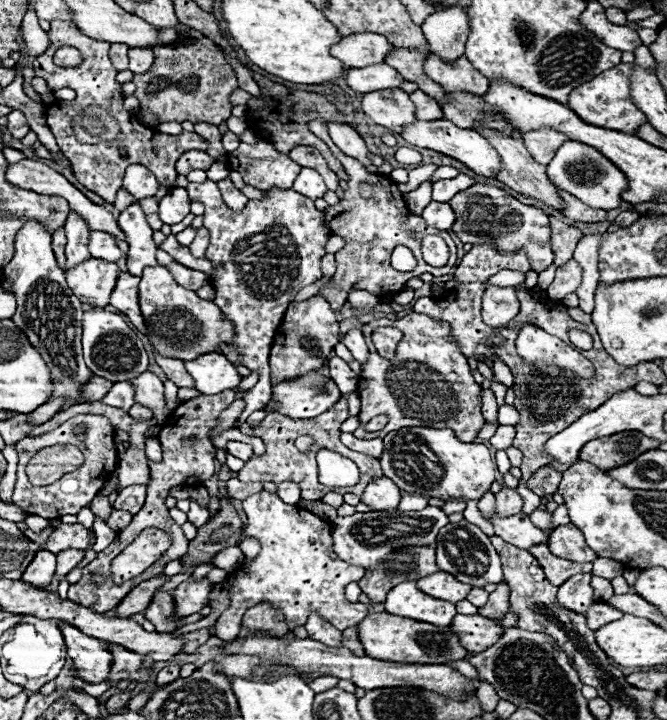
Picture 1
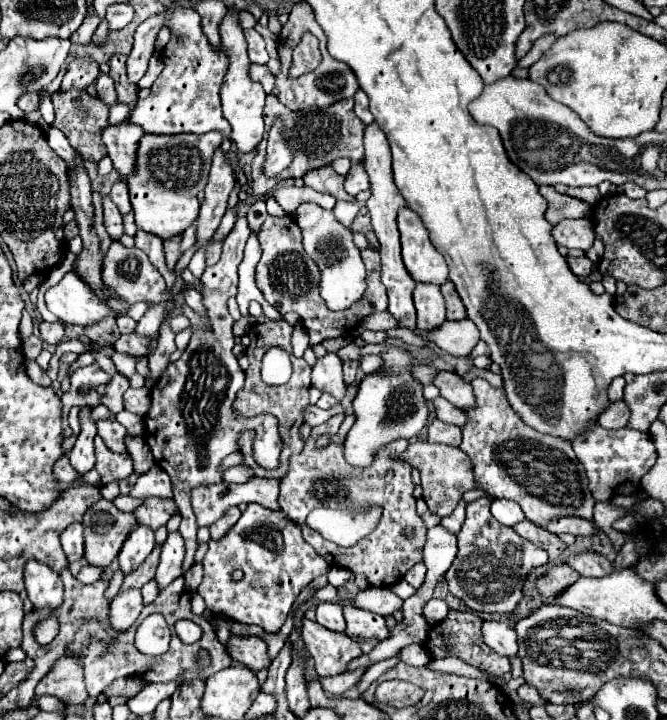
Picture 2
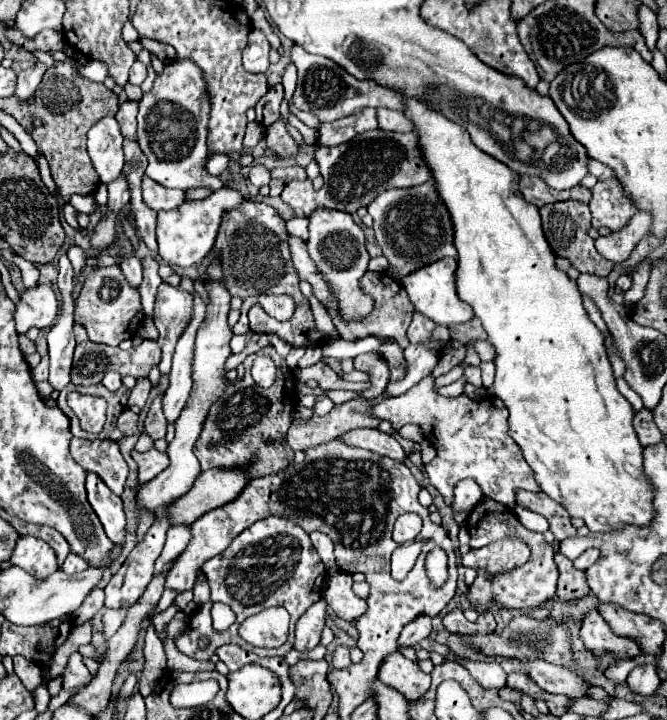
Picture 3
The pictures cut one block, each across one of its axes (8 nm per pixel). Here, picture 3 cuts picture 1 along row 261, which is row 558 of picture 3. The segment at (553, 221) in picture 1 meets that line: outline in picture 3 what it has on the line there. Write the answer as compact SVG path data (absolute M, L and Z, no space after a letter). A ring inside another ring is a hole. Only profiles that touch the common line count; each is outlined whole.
M558 550L554 552L554 560L560 572L557 582L557 590L552 600L571 601L572 598L582 598L588 594L588 584L586 584L586 572L574 568L570 560L566 560Z

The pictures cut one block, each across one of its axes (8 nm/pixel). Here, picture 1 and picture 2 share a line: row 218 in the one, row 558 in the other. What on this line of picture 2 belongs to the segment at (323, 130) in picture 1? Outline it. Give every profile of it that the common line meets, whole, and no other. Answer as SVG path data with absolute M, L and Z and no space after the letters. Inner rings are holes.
M337 414L327 422L312 428L306 448L302 454L290 458L290 472L286 478L280 480L280 496L278 502L282 510L296 522L302 524L304 540L318 552L330 566L340 566L348 568L354 574L366 574L368 582L376 588L388 588L402 580L402 576L418 562L422 562L422 544L426 542L426 526L422 518L416 512L416 498L414 498L414 484L412 484L412 468L404 464L402 460L394 460L388 456L390 452L400 454L406 450L408 440L394 440L386 448L380 448L372 460L370 466L358 468L346 462L344 458L344 444L330 443L330 446L318 450L316 448L316 438L320 434L336 435L340 424L342 424L345 414ZM342 504L350 504L350 508L366 508L366 506L380 506L382 508L382 518L376 524L376 528L362 540L358 540L350 548L336 546L328 540L324 540L316 530L306 526L306 516L314 508L340 508ZM412 526L414 536L406 538L404 528Z

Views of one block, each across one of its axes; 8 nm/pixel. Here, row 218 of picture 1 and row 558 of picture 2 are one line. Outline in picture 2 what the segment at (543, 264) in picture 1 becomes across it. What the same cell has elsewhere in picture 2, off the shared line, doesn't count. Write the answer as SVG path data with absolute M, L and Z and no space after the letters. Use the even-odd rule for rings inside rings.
M482 496L474 502L470 502L466 506L466 520L462 524L462 530L458 532L458 554L454 564L450 566L450 570L446 572L446 582L448 582L448 590L452 596L460 598L466 608L470 608L472 612L486 612L486 614L512 614L520 600L522 600L522 588L524 588L524 580L528 578L528 574L536 568L548 562L548 554L526 542L522 536L518 536L514 532L514 528L508 528L504 524L500 524L492 514L490 514L490 498Z

